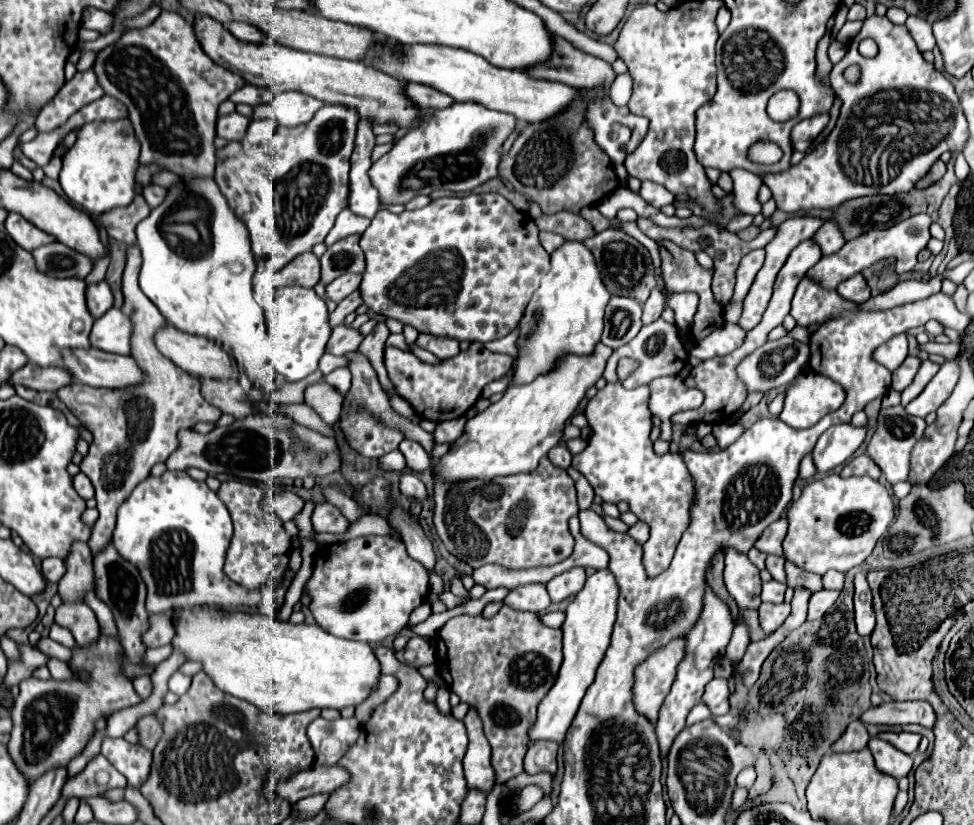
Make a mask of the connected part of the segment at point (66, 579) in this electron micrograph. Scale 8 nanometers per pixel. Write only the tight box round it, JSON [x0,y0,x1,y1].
[58,545,94,603]

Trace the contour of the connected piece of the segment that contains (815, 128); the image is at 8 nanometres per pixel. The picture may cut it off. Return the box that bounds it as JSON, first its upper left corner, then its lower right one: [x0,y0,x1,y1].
[792,113,828,153]

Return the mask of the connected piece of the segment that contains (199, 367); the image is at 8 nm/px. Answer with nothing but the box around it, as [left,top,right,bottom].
[156,325,238,379]

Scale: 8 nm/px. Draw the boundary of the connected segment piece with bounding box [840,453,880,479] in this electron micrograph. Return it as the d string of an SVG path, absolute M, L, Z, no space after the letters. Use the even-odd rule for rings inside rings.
M864 453L864 455L854 457L854 459L840 471L840 475L842 475L842 477L868 475L868 477L872 477L872 479L878 479L878 477L880 477L880 469L878 469L878 465L876 465L870 457L866 457L866 453Z

